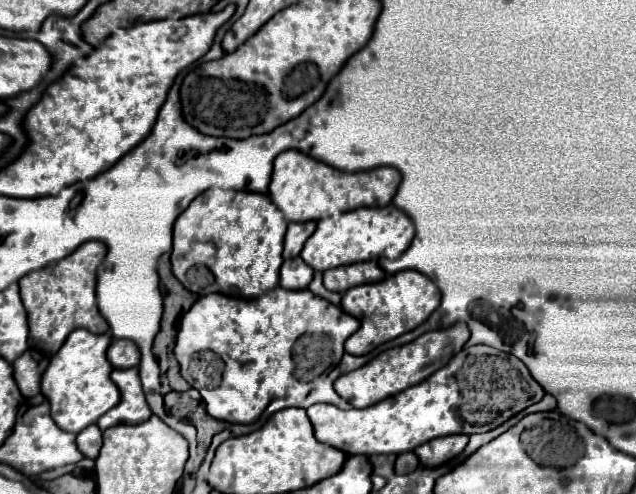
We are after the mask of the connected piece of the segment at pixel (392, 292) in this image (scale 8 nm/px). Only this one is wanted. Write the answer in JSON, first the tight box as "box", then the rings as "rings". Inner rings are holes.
{"box":[341,270,439,356],"rings":[[[403,270],[399,274],[387,274],[381,282],[353,286],[343,294],[341,308],[347,314],[359,318],[361,326],[355,334],[351,334],[351,338],[347,338],[345,350],[355,356],[375,350],[379,344],[389,342],[419,326],[425,318],[429,318],[429,314],[439,306],[439,302],[439,288],[433,284],[433,280],[429,280],[425,274],[419,274],[417,270]]]}

